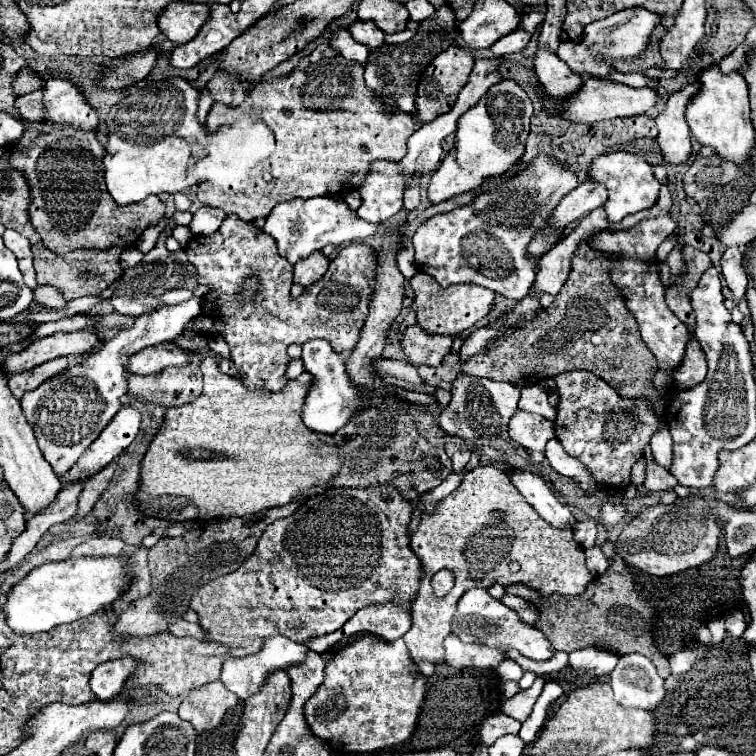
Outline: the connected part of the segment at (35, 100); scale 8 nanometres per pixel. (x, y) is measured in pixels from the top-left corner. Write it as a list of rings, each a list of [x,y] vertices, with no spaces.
[[[32,92],[28,96],[16,98],[16,112],[22,120],[28,122],[40,122],[44,116],[44,106],[40,106],[40,92]]]

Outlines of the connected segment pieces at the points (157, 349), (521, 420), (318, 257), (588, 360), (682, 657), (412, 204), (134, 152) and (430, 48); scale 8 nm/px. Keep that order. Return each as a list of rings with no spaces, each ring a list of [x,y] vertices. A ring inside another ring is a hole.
[[[172,342],[156,344],[142,348],[140,352],[132,354],[128,360],[128,372],[130,374],[154,374],[158,370],[164,370],[168,366],[186,366],[190,362],[192,354],[182,352]]]
[[[514,412],[508,424],[508,436],[518,442],[532,458],[536,466],[544,462],[544,450],[548,440],[555,438],[554,423],[538,414]]]
[[[318,250],[314,254],[310,254],[308,258],[296,262],[294,266],[294,282],[302,284],[304,288],[316,280],[320,280],[324,276],[324,272],[328,270],[330,260]]]
[[[582,240],[572,258],[566,284],[560,288],[554,302],[548,308],[542,308],[536,318],[504,332],[486,348],[486,352],[480,352],[466,362],[460,361],[459,353],[450,353],[440,366],[420,366],[418,372],[422,380],[433,387],[438,387],[440,381],[453,383],[462,373],[496,382],[510,382],[524,388],[565,371],[586,370],[602,376],[602,380],[614,386],[620,396],[648,396],[654,404],[654,410],[664,412],[662,396],[652,386],[658,362],[642,342],[638,324],[618,292],[620,290],[612,286],[608,274],[608,258],[590,250],[588,242]]]
[[[698,644],[694,648],[686,648],[686,650],[680,650],[680,652],[672,654],[668,658],[670,660],[670,672],[672,672],[672,676],[678,676],[678,674],[688,672],[694,666],[696,660],[700,660],[700,658],[706,656],[706,652],[708,652],[708,646]]]
[[[414,178],[412,184],[408,184],[404,190],[404,210],[412,212],[418,204],[420,204],[420,180]]]
[[[168,78],[162,82],[150,82],[138,88],[134,94],[124,96],[106,116],[108,126],[108,144],[104,146],[106,154],[104,162],[104,180],[106,188],[116,202],[116,206],[128,206],[142,202],[150,194],[174,194],[184,192],[196,182],[212,182],[212,186],[222,188],[224,192],[242,192],[248,186],[248,174],[256,162],[262,162],[274,152],[276,140],[272,132],[262,126],[262,122],[246,122],[236,124],[232,128],[224,128],[220,132],[208,134],[196,120],[198,108],[198,92],[190,86],[190,82],[182,78]]]
[[[442,4],[430,18],[420,22],[418,32],[408,42],[382,44],[380,48],[370,50],[368,60],[364,64],[364,80],[366,86],[376,94],[376,98],[380,98],[386,106],[390,106],[386,114],[392,114],[394,108],[398,108],[404,114],[414,112],[414,98],[424,70],[438,54],[442,54],[448,46],[452,46],[456,38],[458,38],[458,20],[454,8],[450,4]]]

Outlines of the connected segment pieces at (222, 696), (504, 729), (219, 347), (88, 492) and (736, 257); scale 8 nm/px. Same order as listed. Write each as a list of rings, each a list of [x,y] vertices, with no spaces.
[[[220,680],[194,688],[180,704],[180,718],[192,722],[196,732],[208,732],[220,726],[224,714],[238,704],[238,698],[224,688]]]
[[[500,712],[500,714],[488,716],[488,718],[480,724],[478,736],[480,736],[482,744],[490,746],[490,744],[492,744],[496,738],[500,738],[500,736],[506,736],[506,734],[518,734],[520,726],[522,726],[520,722],[508,718],[506,714]]]
[[[208,338],[208,348],[210,348],[214,354],[218,354],[218,356],[222,356],[222,358],[230,360],[228,344],[226,344],[222,338]]]
[[[116,462],[108,464],[104,470],[100,470],[100,474],[96,474],[96,476],[92,476],[90,480],[84,482],[84,488],[82,488],[80,500],[78,500],[78,512],[76,512],[76,516],[74,516],[72,520],[80,520],[80,518],[84,518],[84,516],[92,510],[92,506],[94,506],[94,502],[98,500],[100,492],[102,492],[102,490],[108,486],[108,482],[110,482],[110,478],[112,478],[112,474],[114,474],[114,466],[116,466]]]
[[[728,248],[724,254],[722,254],[722,260],[720,260],[720,268],[722,268],[722,274],[724,274],[724,280],[728,284],[728,288],[732,290],[734,298],[740,300],[744,298],[746,294],[746,272],[744,272],[744,266],[742,266],[742,252],[740,248]]]

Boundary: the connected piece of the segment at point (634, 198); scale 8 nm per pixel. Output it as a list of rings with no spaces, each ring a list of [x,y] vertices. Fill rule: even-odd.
[[[614,152],[614,154],[604,154],[598,160],[590,164],[588,178],[592,182],[600,182],[608,190],[608,200],[604,202],[604,212],[610,224],[622,222],[622,218],[636,214],[640,210],[652,208],[658,200],[660,192],[660,182],[654,178],[654,168],[640,156],[632,156],[628,152]]]

